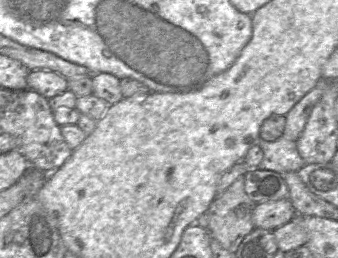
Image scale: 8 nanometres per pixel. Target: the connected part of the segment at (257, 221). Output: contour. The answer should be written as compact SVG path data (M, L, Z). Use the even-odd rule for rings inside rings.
M289 199L257 204L252 212L255 228L273 231L298 215Z

